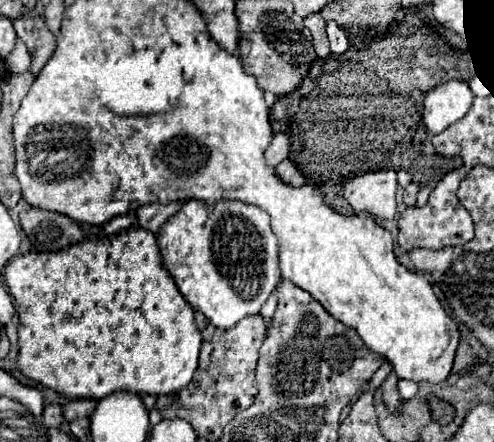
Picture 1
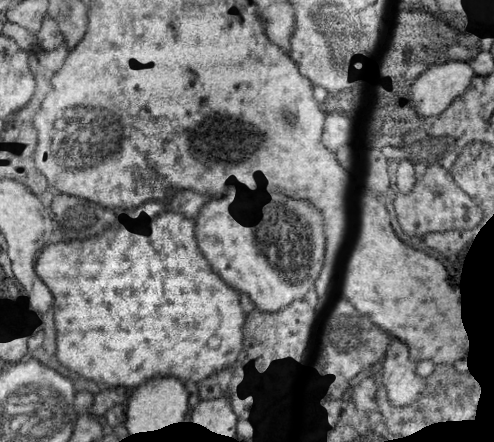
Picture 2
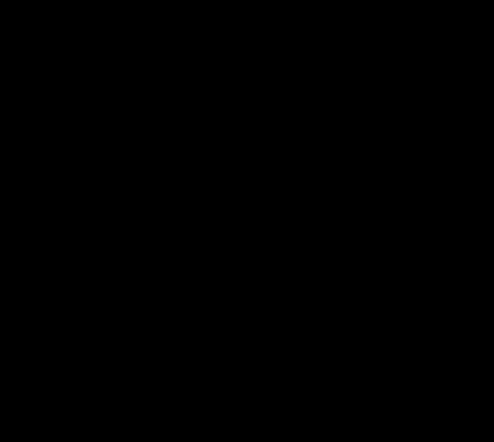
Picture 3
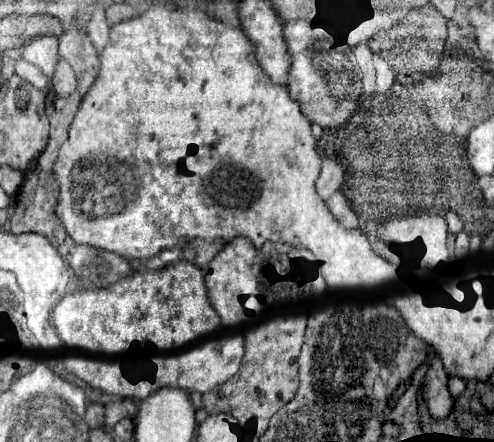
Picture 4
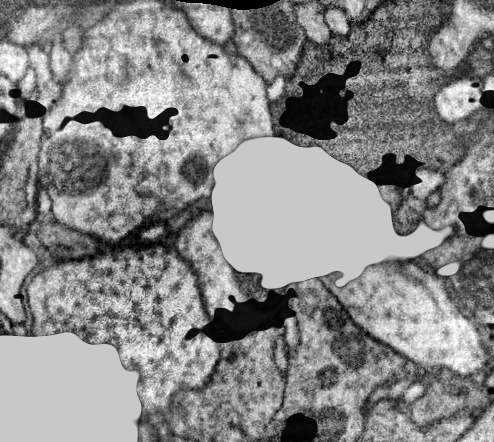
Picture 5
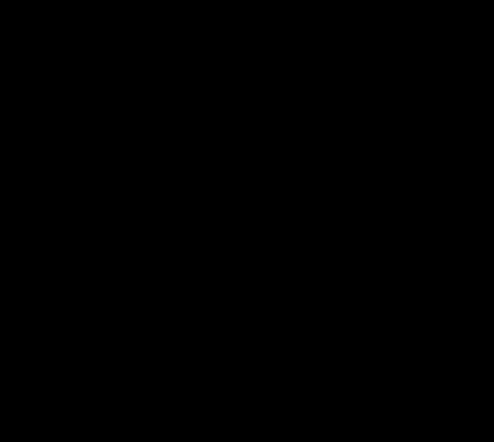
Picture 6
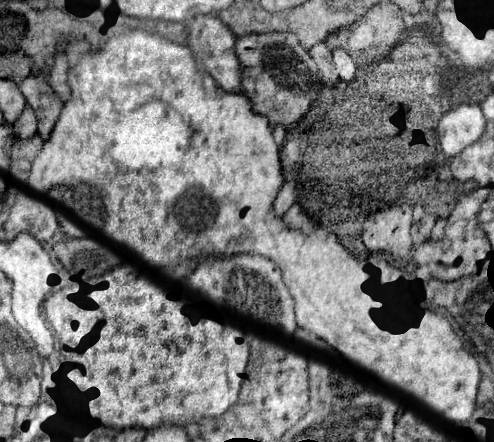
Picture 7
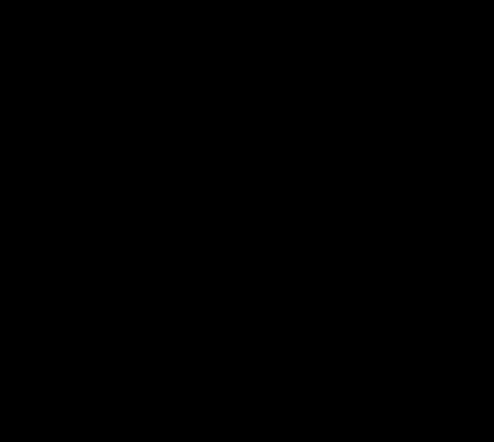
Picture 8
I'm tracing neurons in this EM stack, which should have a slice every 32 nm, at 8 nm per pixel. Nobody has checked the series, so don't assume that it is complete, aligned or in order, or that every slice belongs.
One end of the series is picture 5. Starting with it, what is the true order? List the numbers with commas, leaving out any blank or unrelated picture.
5, 7, 1, 4, 2

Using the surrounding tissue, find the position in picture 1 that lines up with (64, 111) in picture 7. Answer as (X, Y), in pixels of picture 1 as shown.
(56, 53)

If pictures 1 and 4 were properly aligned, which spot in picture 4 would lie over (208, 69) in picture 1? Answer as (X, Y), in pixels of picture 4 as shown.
(254, 97)

